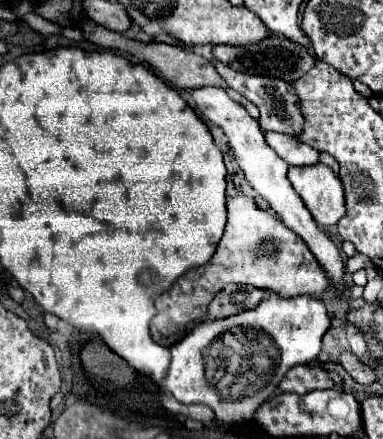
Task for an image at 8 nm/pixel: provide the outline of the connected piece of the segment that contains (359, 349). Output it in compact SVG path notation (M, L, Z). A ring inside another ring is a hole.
M352 334L352 336L350 336L350 348L352 348L352 354L354 354L356 358L364 358L364 354L366 354L366 344L364 344L362 334Z

